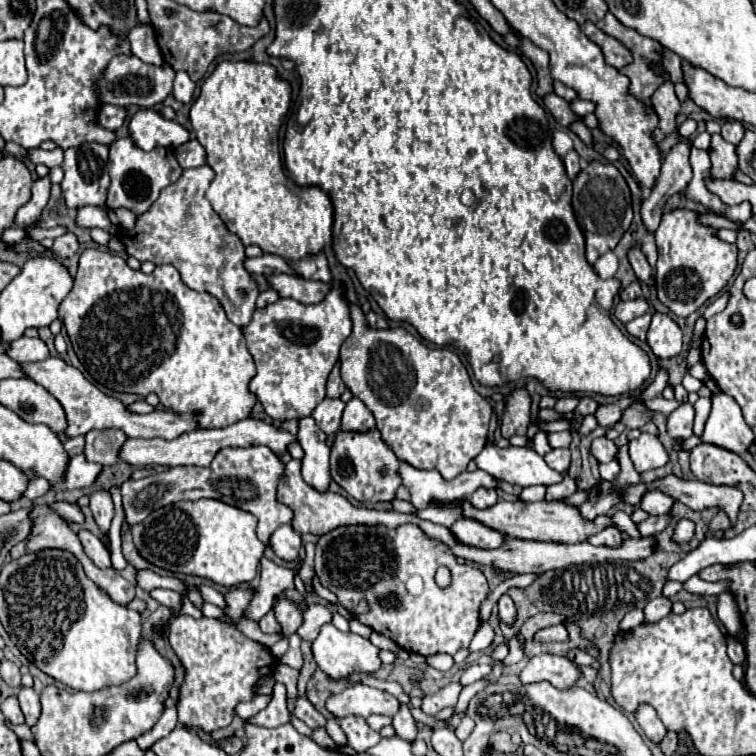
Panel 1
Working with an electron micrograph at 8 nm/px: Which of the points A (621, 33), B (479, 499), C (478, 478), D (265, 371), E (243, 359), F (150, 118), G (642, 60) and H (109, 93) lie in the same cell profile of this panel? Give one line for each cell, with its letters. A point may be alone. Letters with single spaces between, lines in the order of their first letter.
A G
B
C
D
E
F
H

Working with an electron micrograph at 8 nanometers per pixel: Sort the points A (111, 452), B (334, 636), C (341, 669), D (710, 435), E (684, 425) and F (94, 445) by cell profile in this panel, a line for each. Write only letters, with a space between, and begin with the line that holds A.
A F
B C
D
E

